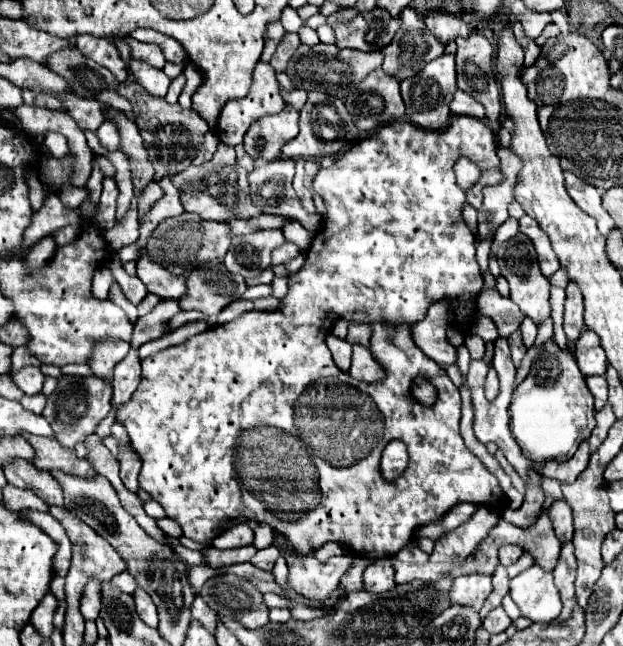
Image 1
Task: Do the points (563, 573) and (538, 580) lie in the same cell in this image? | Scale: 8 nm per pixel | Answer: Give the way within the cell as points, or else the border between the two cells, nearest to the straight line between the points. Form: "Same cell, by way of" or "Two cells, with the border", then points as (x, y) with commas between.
Two cells, with the border (553, 573), (554, 582), (556, 583), (558, 590), (560, 591), (561, 601), (563, 604), (561, 614), (558, 616), (557, 621)

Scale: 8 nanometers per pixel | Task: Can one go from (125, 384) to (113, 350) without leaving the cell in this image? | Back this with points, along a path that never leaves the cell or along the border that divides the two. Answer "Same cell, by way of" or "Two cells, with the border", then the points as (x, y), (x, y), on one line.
Two cells, with the border (110, 383), (116, 364), (119, 361), (122, 361), (128, 355), (128, 352), (131, 349)

